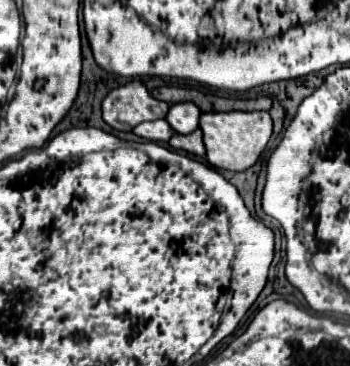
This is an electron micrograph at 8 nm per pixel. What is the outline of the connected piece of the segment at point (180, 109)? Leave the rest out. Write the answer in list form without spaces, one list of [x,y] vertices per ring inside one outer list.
[[[174,103],[166,121],[176,133],[192,133],[200,125],[200,109],[194,103]]]

